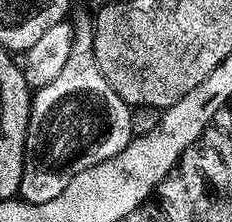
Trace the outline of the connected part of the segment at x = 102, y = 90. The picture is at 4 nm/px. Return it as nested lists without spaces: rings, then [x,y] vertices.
[[[89,16],[76,18],[72,21],[72,30],[74,32],[72,47],[68,51],[68,59],[65,60],[60,75],[56,75],[52,83],[33,90],[30,99],[30,118],[26,128],[22,174],[17,196],[33,205],[48,203],[48,199],[56,199],[56,195],[60,195],[60,191],[68,187],[73,177],[80,175],[80,171],[112,159],[120,151],[124,151],[126,144],[135,136],[130,118],[131,106],[127,105],[124,99],[120,99],[116,91],[112,91],[108,79],[104,79],[96,63],[91,18]]]

